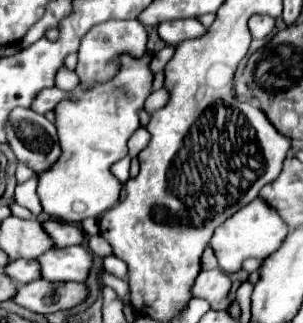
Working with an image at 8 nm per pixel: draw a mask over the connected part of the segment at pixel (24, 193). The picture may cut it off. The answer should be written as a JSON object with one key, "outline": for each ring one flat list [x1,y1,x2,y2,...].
{"outline":[[32,177,26,183,16,187,16,203,26,207,26,209,30,209,34,217,38,217,42,213,42,207,40,207,38,195,36,195,36,183,38,183,38,179]]}

